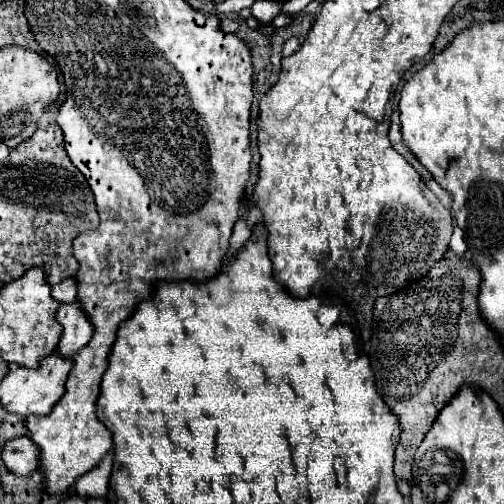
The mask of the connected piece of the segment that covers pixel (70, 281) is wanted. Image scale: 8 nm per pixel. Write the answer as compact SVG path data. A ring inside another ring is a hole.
M69 276L63 282L55 284L51 288L51 294L53 294L53 298L57 298L63 304L65 302L75 302L75 296L77 296L77 280L75 280L75 276Z

